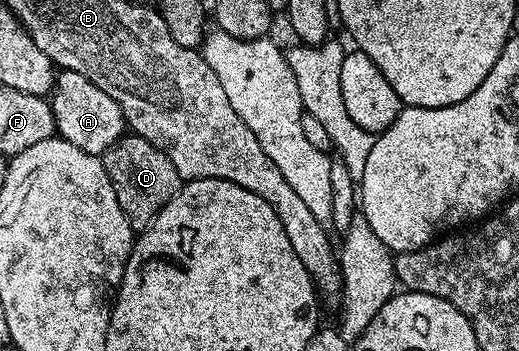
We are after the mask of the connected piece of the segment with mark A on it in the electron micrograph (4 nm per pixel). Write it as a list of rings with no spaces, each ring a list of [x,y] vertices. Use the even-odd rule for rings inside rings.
[[[62,70],[53,84],[51,102],[57,135],[83,149],[83,153],[104,156],[105,151],[111,149],[111,145],[118,143],[122,135],[126,134],[127,124],[119,105],[111,101],[111,97],[107,97],[107,93],[99,89],[99,85],[83,77],[83,73]]]

